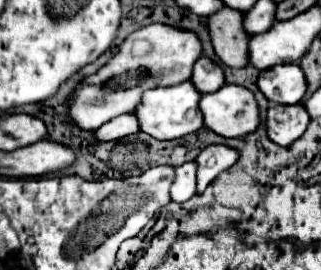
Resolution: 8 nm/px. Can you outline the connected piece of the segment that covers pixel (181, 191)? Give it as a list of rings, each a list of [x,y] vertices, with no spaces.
[[[187,162],[175,170],[175,182],[171,186],[171,200],[185,202],[193,194],[195,194],[195,162]]]

